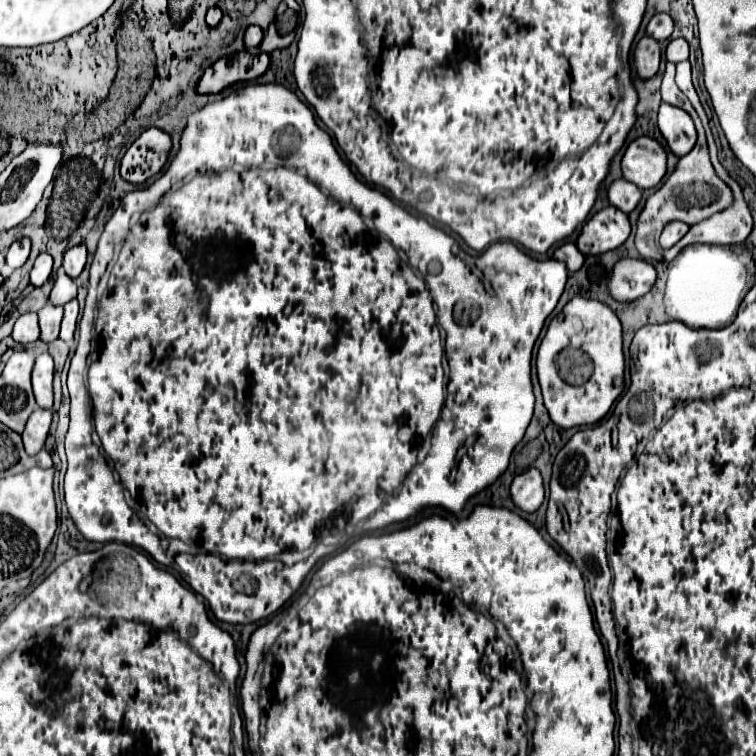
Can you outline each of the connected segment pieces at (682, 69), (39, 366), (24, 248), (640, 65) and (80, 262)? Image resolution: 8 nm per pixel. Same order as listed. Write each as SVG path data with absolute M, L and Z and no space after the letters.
M688 60L676 64L676 84L678 84L678 88L688 96L690 102L700 102L700 100L698 100L698 94L696 94L696 90L694 90L694 86L692 86L690 62L688 62Z
M40 354L32 370L32 388L40 408L52 408L52 378L54 360L50 354Z
M22 240L22 242L12 244L10 250L8 250L8 254L6 254L6 264L10 268L24 266L24 262L28 260L28 252L30 252L30 242L28 240Z
M650 36L640 38L634 50L634 66L638 78L642 80L652 78L658 72L658 64L660 64L660 44L654 42Z
M78 244L74 248L70 248L66 254L64 254L64 272L70 276L70 278L78 278L86 266L86 246L84 244Z

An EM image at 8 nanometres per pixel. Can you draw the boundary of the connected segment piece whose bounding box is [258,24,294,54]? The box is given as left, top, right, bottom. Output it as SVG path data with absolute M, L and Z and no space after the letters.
M270 24L258 50L270 54L270 52L276 50L276 48L286 48L286 46L290 46L292 40L294 40L294 32L290 32L290 34L280 34L280 32L276 30L276 24Z

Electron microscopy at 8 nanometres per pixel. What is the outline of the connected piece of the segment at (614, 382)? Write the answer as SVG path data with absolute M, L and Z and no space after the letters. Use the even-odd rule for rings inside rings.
M572 298L564 306L564 310L550 320L546 336L538 348L536 370L538 370L538 380L542 386L544 406L546 406L554 424L558 424L560 428L596 424L598 420L602 420L606 416L606 412L610 410L614 400L624 390L622 326L620 326L618 316L602 302L588 300L588 298ZM568 346L584 350L594 360L594 374L582 386L566 384L558 376L558 370L554 368L554 356L556 356L556 362L560 366L560 360L564 358L564 354L574 354L572 348L562 350Z

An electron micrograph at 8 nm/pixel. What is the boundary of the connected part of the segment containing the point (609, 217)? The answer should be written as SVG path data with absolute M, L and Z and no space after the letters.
M608 206L596 212L582 228L576 246L582 254L604 254L618 248L630 236L630 222L624 212Z

